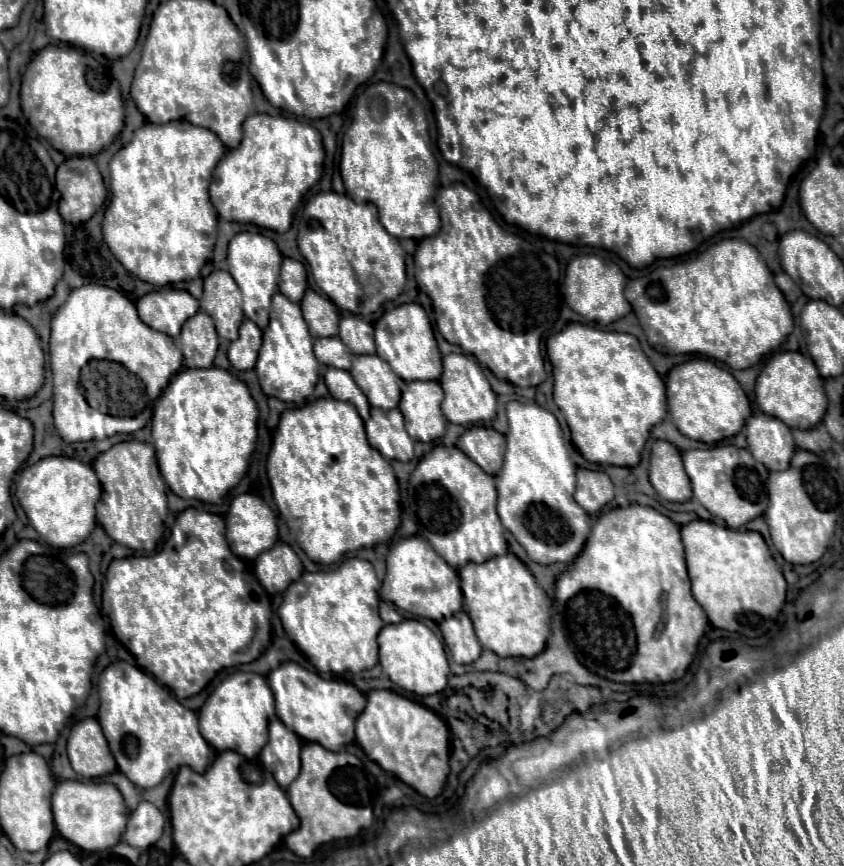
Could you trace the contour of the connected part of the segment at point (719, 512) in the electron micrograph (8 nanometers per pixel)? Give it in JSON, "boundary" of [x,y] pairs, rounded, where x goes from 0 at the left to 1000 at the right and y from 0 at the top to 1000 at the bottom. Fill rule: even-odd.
{"boundary":[[[846,515],[836,520],[808,522],[813,547],[820,557],[822,575],[846,596],[855,598],[865,610],[877,610],[884,603],[903,596],[910,582],[908,554],[910,540],[891,529],[882,517],[872,515]]]}

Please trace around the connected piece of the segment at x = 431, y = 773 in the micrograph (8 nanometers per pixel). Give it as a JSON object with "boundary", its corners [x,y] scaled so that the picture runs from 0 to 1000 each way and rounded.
{"boundary":[[[441,797],[436,801],[436,813],[431,818],[431,824],[427,824],[427,843],[450,843],[448,857],[427,857],[434,871],[445,878],[455,889],[464,891],[472,896],[476,903],[488,908],[493,915],[498,915],[505,921],[514,921],[524,915],[531,896],[531,838],[521,827],[517,827],[512,820],[505,815],[491,813],[481,806],[474,806],[472,811],[472,824],[469,824],[469,811],[464,811],[464,799],[462,797]]]}

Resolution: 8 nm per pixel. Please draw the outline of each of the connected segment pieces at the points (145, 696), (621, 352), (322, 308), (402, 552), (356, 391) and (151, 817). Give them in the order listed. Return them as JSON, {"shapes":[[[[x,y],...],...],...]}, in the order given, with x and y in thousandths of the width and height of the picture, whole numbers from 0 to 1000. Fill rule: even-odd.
{"shapes":[[[[135,764],[118,778],[118,820],[116,820],[116,834],[121,843],[126,845],[130,868],[137,875],[140,889],[164,910],[182,910],[187,908],[201,891],[211,889],[213,885],[225,885],[235,894],[239,894],[249,880],[249,861],[239,852],[235,843],[235,827],[216,815],[206,801],[187,790],[180,781],[168,776],[166,771],[152,767],[152,764]]],[[[678,372],[666,383],[647,393],[647,409],[656,425],[656,464],[671,483],[678,501],[678,510],[697,533],[754,538],[758,522],[765,513],[770,494],[789,480],[787,441],[758,402],[758,395],[749,386],[709,381],[697,374]]],[[[365,333],[355,349],[355,356],[358,356],[360,370],[365,374],[365,381],[372,390],[398,388],[398,376],[400,376],[403,363],[389,344],[384,344],[384,342],[374,339],[370,333]]],[[[498,619],[474,621],[464,628],[457,644],[457,665],[450,686],[455,693],[469,697],[474,704],[488,707],[498,714],[509,714],[514,718],[533,714],[538,707],[547,704],[550,693],[543,661],[514,637],[507,624]]],[[[389,425],[386,432],[384,432],[384,439],[386,439],[386,446],[389,446],[393,460],[417,464],[417,467],[422,469],[424,478],[427,478],[431,485],[436,485],[436,478],[438,478],[436,460],[434,460],[431,453],[422,446],[422,441],[419,441],[419,436],[415,434],[412,427]]],[[[166,926],[164,933],[152,945],[152,956],[145,970],[161,979],[175,979],[185,970],[190,970],[192,958],[194,958],[192,938],[178,926]]]]}

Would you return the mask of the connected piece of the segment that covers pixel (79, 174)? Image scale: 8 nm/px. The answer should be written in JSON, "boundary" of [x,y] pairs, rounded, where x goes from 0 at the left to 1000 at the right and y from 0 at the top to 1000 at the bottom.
{"boundary":[[[88,180],[73,187],[66,199],[66,219],[71,222],[69,245],[85,259],[107,254],[126,231],[126,215],[107,180]]]}

